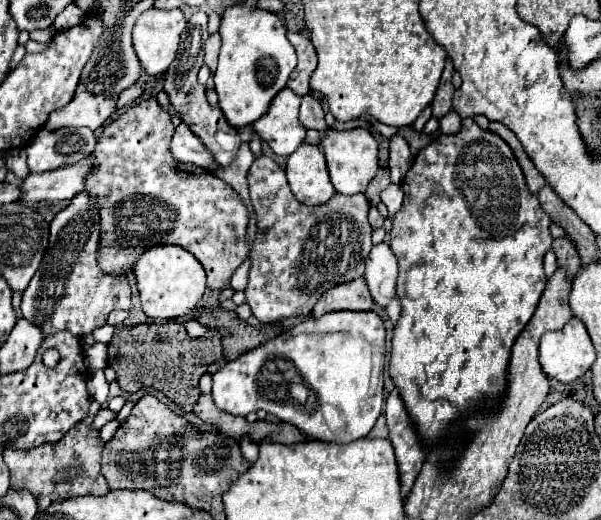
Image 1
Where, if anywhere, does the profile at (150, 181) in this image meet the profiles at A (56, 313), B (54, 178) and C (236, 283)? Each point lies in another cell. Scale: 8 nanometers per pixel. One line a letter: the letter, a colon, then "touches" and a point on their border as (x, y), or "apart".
A: touches (99, 243)
B: touches (92, 173)
C: touches (237, 268)

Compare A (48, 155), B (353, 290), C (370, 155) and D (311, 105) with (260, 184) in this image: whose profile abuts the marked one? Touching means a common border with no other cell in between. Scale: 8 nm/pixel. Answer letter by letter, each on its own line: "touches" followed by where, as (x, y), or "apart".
A: apart
B: touches (333, 287)
C: touches (349, 194)
D: apart

